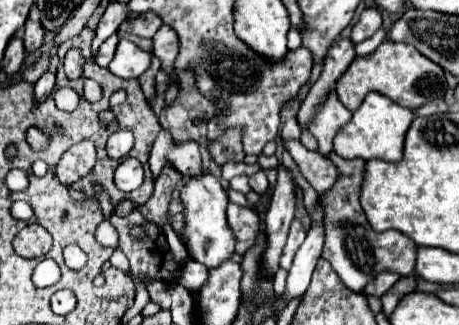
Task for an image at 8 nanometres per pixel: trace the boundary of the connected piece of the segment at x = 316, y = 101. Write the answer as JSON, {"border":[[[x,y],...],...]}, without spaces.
{"border":[[[350,38],[336,40],[336,42],[328,48],[322,74],[320,74],[318,82],[310,88],[308,96],[304,98],[304,102],[300,104],[300,110],[298,110],[298,124],[300,124],[302,128],[306,128],[306,122],[314,116],[316,106],[322,104],[326,92],[328,92],[328,90],[334,86],[334,82],[346,72],[346,68],[350,66],[350,62],[352,62],[354,58],[356,58],[356,52],[354,52],[354,42],[352,42]]]}

